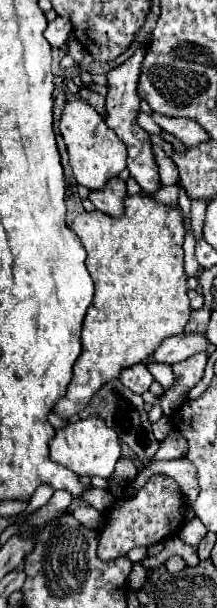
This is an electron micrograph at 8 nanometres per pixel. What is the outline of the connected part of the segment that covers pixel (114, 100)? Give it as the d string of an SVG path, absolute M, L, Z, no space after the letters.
M147 42L135 50L135 54L123 62L121 66L113 68L107 72L107 96L105 96L105 124L115 130L115 134L123 140L123 144L127 146L129 158L127 158L127 168L131 172L131 176L137 180L137 184L143 188L143 192L155 194L161 188L161 180L159 180L159 170L157 170L157 162L155 162L155 152L153 152L153 144L149 138L149 132L145 132L139 124L137 124L137 114L139 114L139 96L137 96L137 80L139 80L139 68L141 62L145 58L145 50L147 50Z

